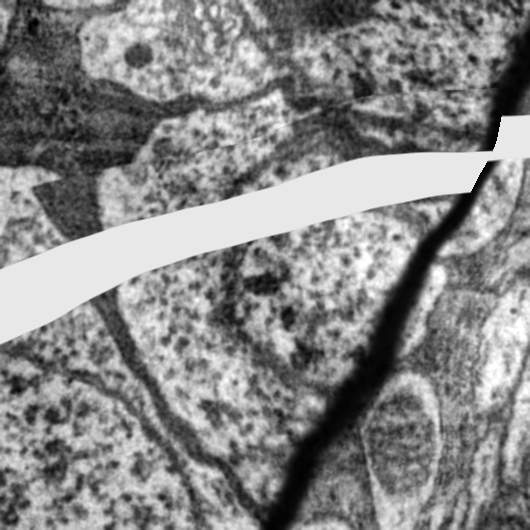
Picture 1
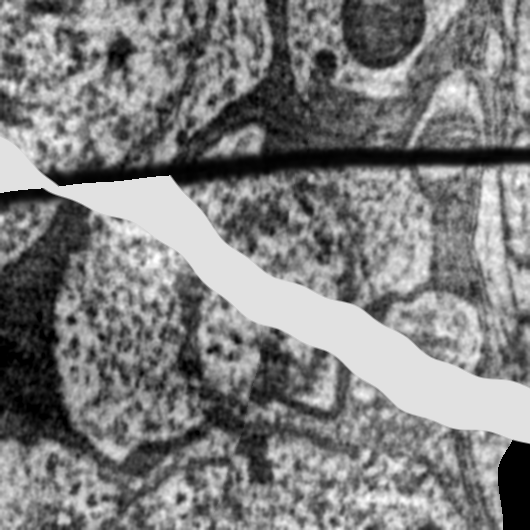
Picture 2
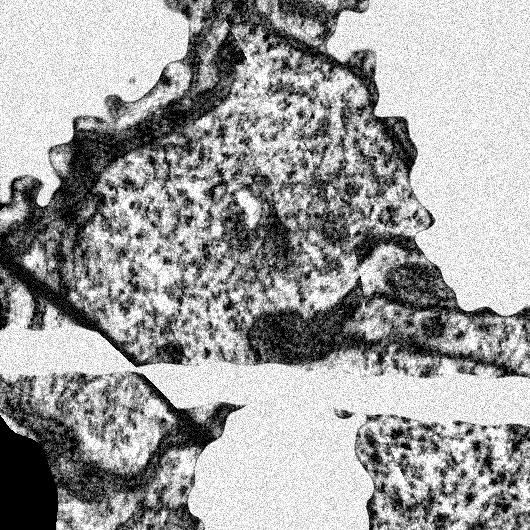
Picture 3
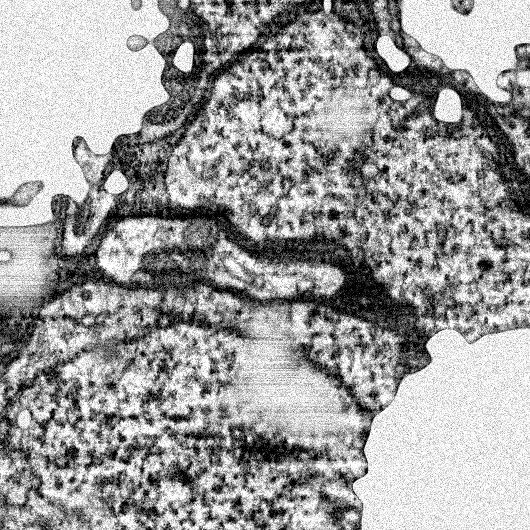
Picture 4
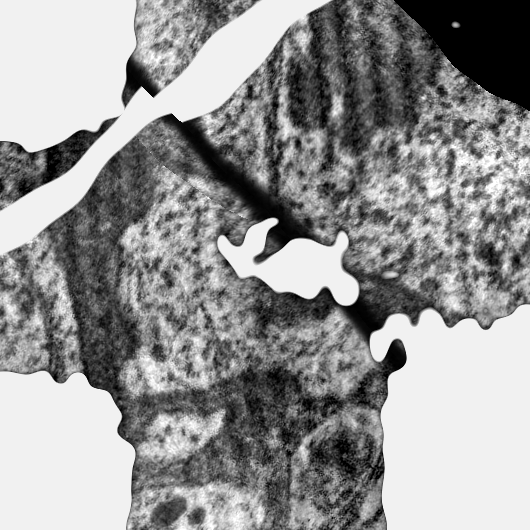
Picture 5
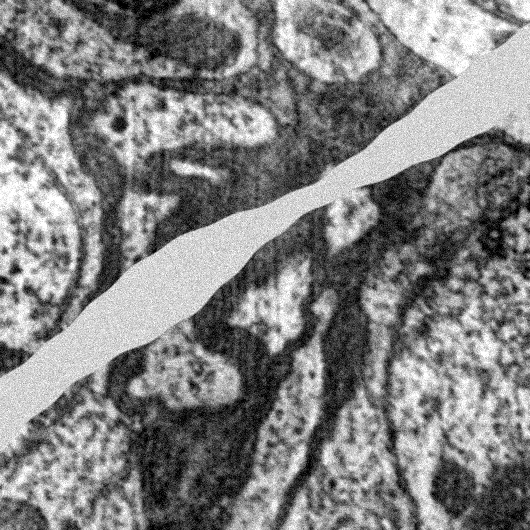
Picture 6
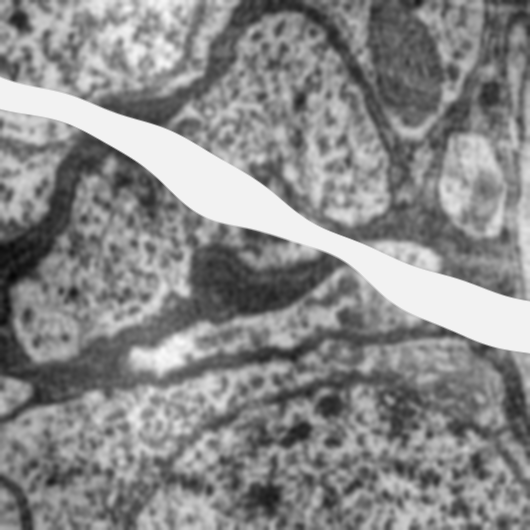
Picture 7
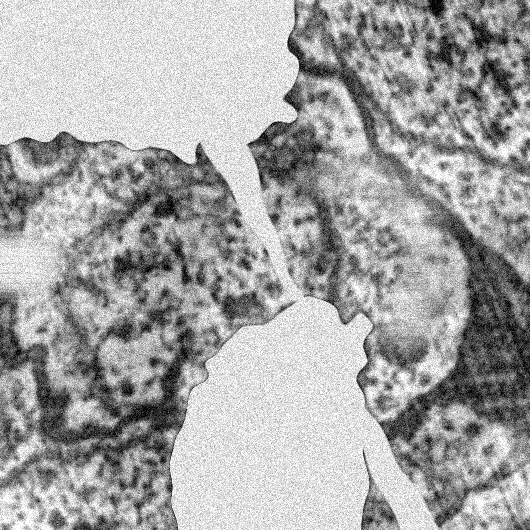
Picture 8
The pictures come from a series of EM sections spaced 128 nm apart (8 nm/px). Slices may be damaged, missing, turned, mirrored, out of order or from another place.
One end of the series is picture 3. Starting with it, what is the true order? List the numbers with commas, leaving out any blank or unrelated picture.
3, 4, 7, 6, 5, 2, 1, 8

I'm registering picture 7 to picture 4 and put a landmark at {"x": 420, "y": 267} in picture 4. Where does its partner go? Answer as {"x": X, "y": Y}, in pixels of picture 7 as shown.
{"x": 129, "y": 309}

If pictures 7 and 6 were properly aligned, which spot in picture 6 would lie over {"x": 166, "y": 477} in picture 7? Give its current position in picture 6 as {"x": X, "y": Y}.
{"x": 404, "y": 485}

